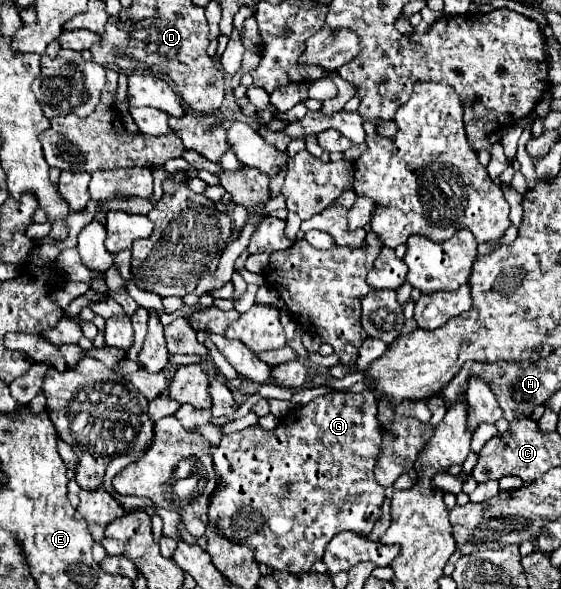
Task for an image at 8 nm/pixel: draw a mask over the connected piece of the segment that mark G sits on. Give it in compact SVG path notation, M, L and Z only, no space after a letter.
M333 391L327 393L323 397L315 397L313 401L309 401L307 405L299 407L299 409L291 409L285 417L281 417L279 425L271 431L261 429L261 425L251 425L243 431L225 435L217 447L217 451L213 451L213 467L215 471L219 471L219 475L223 475L223 483L225 487L219 487L219 495L215 495L215 499L211 499L211 507L209 507L209 519L211 523L219 523L219 529L223 531L223 535L227 535L227 539L239 539L239 543L247 543L247 547L251 547L255 551L255 561L267 565L273 571L287 571L287 573L307 573L311 571L313 563L323 559L325 547L327 543L341 531L353 531L357 535L367 535L373 525L377 523L379 515L381 515L381 505L385 501L385 489L379 487L379 483L375 483L373 479L373 467L375 467L375 459L379 455L379 445L381 445L381 425L377 421L377 401L375 395L371 391L361 391L361 393L343 393L343 391Z

